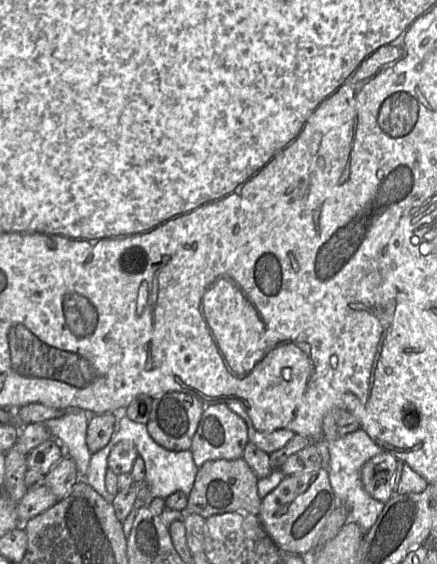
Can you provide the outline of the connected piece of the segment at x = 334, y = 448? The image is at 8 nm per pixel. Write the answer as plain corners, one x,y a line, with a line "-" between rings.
361,428
326,443
330,454
327,471
337,503
347,509
348,522
356,523
366,533
376,522
385,504
372,498
366,492
361,480
361,468
369,459
381,453
382,449

